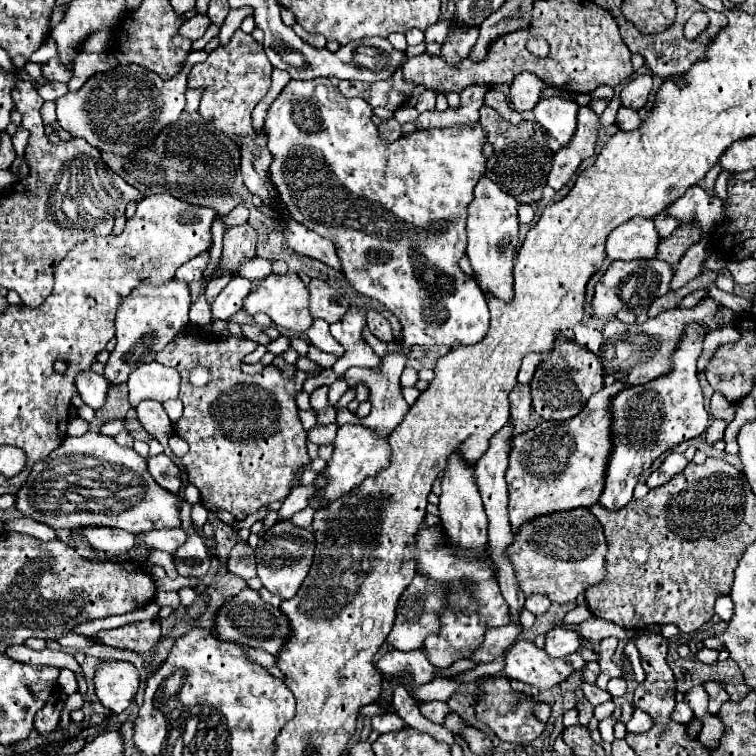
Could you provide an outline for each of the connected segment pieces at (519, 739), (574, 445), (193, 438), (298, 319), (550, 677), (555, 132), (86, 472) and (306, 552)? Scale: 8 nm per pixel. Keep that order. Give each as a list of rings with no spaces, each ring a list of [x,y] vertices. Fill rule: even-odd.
[[[505,676],[485,678],[485,680],[481,680],[479,688],[481,688],[481,700],[475,706],[475,716],[483,724],[487,724],[499,740],[527,746],[531,740],[535,740],[545,730],[545,724],[541,720],[535,720],[535,716],[531,716],[531,712],[529,712],[531,704],[539,704],[539,702],[523,692],[513,690],[511,680],[507,680]]]
[[[607,382],[605,388],[597,394],[593,394],[587,402],[587,406],[573,416],[571,420],[565,422],[547,422],[541,420],[537,428],[531,432],[521,432],[515,436],[509,452],[509,468],[507,468],[507,486],[509,486],[509,520],[511,520],[511,530],[517,532],[519,526],[535,516],[541,514],[551,514],[557,510],[573,510],[579,506],[589,508],[595,504],[601,496],[603,490],[603,476],[605,476],[605,466],[607,466],[607,456],[611,452],[611,416],[609,416],[609,400],[615,392],[623,390],[625,386],[619,382]]]
[[[185,328],[167,348],[163,348],[155,360],[161,364],[169,364],[181,374],[181,392],[179,400],[183,400],[185,410],[183,416],[173,424],[177,436],[189,442],[189,452],[183,456],[183,466],[187,468],[189,482],[199,488],[203,506],[217,514],[221,510],[239,514],[253,514],[263,504],[271,504],[275,500],[285,500],[291,492],[291,480],[299,466],[309,462],[307,456],[307,430],[299,420],[299,408],[295,404],[295,396],[303,392],[303,384],[309,378],[307,372],[295,370],[291,378],[285,378],[277,366],[265,366],[263,372],[249,376],[243,374],[239,364],[243,357],[255,350],[258,344],[245,337],[231,336],[227,340],[211,338],[205,342],[203,332],[199,328]],[[195,366],[205,366],[211,374],[211,382],[197,388],[189,382],[189,374]]]
[[[269,274],[267,278],[259,280],[259,284],[245,296],[243,300],[243,310],[251,316],[265,312],[269,314],[269,318],[273,320],[273,324],[287,328],[295,334],[303,334],[307,332],[307,328],[311,326],[313,318],[309,314],[309,290],[307,286],[301,282],[301,278],[297,274]]]
[[[517,640],[505,650],[505,676],[511,680],[521,680],[547,690],[563,682],[573,670],[581,670],[585,660],[575,652],[565,658],[549,658],[541,648],[529,640]]]
[[[543,98],[535,106],[535,118],[537,122],[561,144],[567,146],[575,136],[575,124],[577,124],[577,110],[579,106],[571,100],[563,98]]]
[[[87,432],[83,438],[65,438],[63,444],[33,466],[27,482],[17,492],[17,508],[51,528],[79,528],[79,526],[109,526],[121,528],[131,534],[149,532],[157,528],[179,528],[181,518],[181,498],[159,488],[153,476],[147,472],[147,460],[139,456],[133,448],[123,448],[111,436],[103,436],[99,432]]]
[[[277,522],[275,526],[271,526],[265,536],[259,540],[257,544],[257,550],[255,550],[255,556],[257,556],[257,574],[259,574],[259,580],[263,582],[263,586],[283,598],[283,600],[289,600],[297,594],[299,586],[303,584],[311,564],[313,564],[313,550],[315,550],[315,536],[313,532],[305,530],[305,528],[299,528],[291,522]]]

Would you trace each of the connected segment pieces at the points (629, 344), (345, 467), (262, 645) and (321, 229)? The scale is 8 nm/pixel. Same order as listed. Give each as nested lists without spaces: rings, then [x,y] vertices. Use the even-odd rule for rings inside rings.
[[[707,298],[701,304],[687,308],[687,310],[683,310],[683,308],[665,310],[665,312],[657,314],[655,318],[647,318],[643,324],[627,326],[619,320],[609,320],[603,328],[603,344],[599,350],[605,378],[613,378],[627,386],[633,386],[633,384],[647,384],[649,380],[669,372],[669,368],[671,368],[669,358],[683,334],[683,328],[689,322],[701,320],[701,322],[709,324],[709,328],[715,330],[715,328],[719,328],[719,324],[715,322],[715,316],[717,316],[717,302],[713,298]]]
[[[359,424],[339,426],[337,438],[333,442],[333,454],[327,460],[327,466],[317,474],[317,478],[327,478],[327,484],[315,490],[315,494],[309,498],[309,506],[321,510],[327,504],[335,502],[337,498],[347,494],[353,486],[359,486],[367,476],[375,476],[379,470],[383,470],[389,464],[389,456],[391,456],[391,448],[387,438],[377,438],[369,428]],[[321,500],[327,500],[327,504],[321,504]]]
[[[245,588],[235,598],[231,598],[231,602],[225,602],[217,610],[211,632],[215,636],[219,636],[219,640],[223,640],[223,642],[241,642],[243,646],[265,650],[265,652],[277,656],[283,650],[283,644],[287,644],[287,640],[291,636],[291,626],[289,626],[287,616],[283,616],[283,612],[279,608],[267,604],[257,590]]]
[[[315,78],[311,82],[291,80],[283,88],[279,98],[271,104],[267,120],[265,120],[265,128],[267,128],[267,136],[269,136],[267,148],[273,154],[273,162],[269,166],[271,178],[273,178],[275,186],[279,188],[279,194],[281,194],[283,202],[287,204],[291,216],[297,222],[305,224],[309,230],[317,232],[323,238],[329,238],[335,244],[335,250],[337,250],[337,256],[341,260],[341,268],[343,268],[343,274],[345,274],[347,282],[357,292],[361,292],[365,296],[371,296],[371,298],[379,300],[381,304],[385,304],[399,318],[399,322],[403,324],[403,348],[409,348],[413,344],[425,344],[425,346],[433,346],[433,344],[437,344],[437,346],[439,344],[445,344],[445,346],[477,344],[487,334],[489,310],[487,310],[483,290],[479,288],[475,278],[463,274],[463,270],[459,268],[459,260],[461,260],[461,256],[465,256],[465,248],[467,248],[467,234],[465,234],[467,206],[473,200],[473,188],[475,188],[477,180],[485,172],[485,158],[481,154],[481,146],[485,142],[485,132],[479,124],[475,124],[475,126],[453,126],[453,128],[435,128],[435,130],[415,130],[409,136],[401,136],[397,142],[387,144],[387,142],[379,140],[377,126],[371,122],[371,116],[373,116],[371,106],[367,106],[361,98],[341,96],[341,92],[337,92],[337,86],[333,86],[329,78]],[[427,266],[431,266],[435,270],[435,278],[431,282],[425,282],[425,278],[423,278]]]

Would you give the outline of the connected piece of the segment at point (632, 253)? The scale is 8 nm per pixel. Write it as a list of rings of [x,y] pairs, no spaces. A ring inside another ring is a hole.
[[[635,216],[609,234],[605,252],[611,260],[629,262],[635,258],[653,258],[657,252],[657,244],[659,236],[653,220]]]

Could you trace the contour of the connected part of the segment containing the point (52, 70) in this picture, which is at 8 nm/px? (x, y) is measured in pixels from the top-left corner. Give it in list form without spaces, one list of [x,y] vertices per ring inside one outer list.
[[[51,58],[49,62],[43,64],[43,78],[47,80],[59,80],[59,82],[69,82],[69,78],[73,76],[71,70],[67,70],[63,64],[59,64],[57,58]]]

